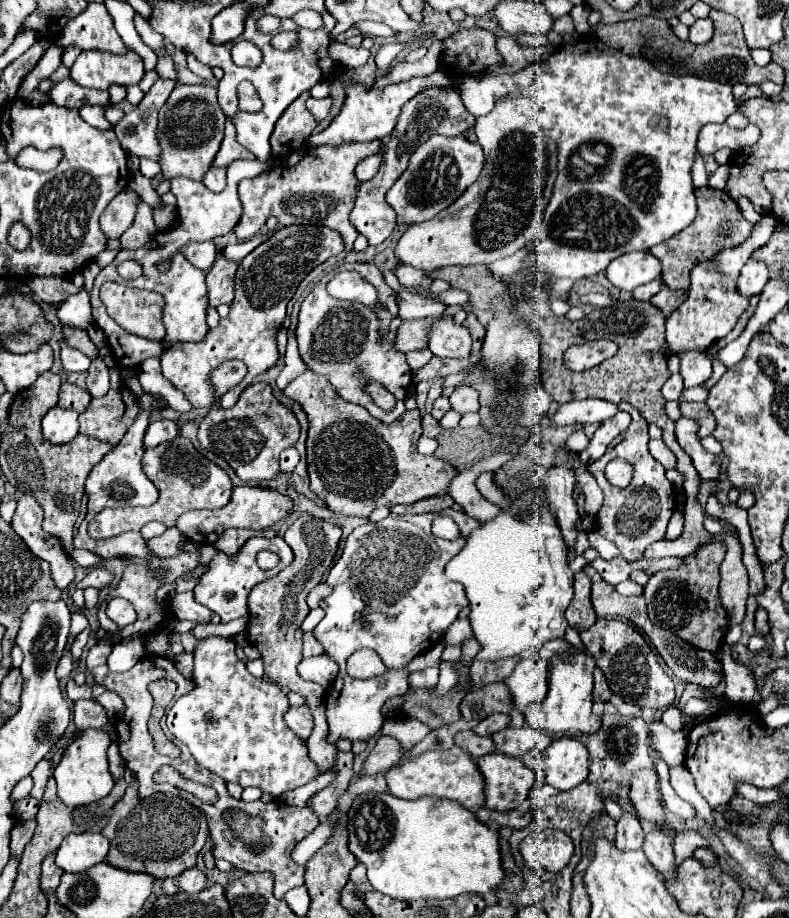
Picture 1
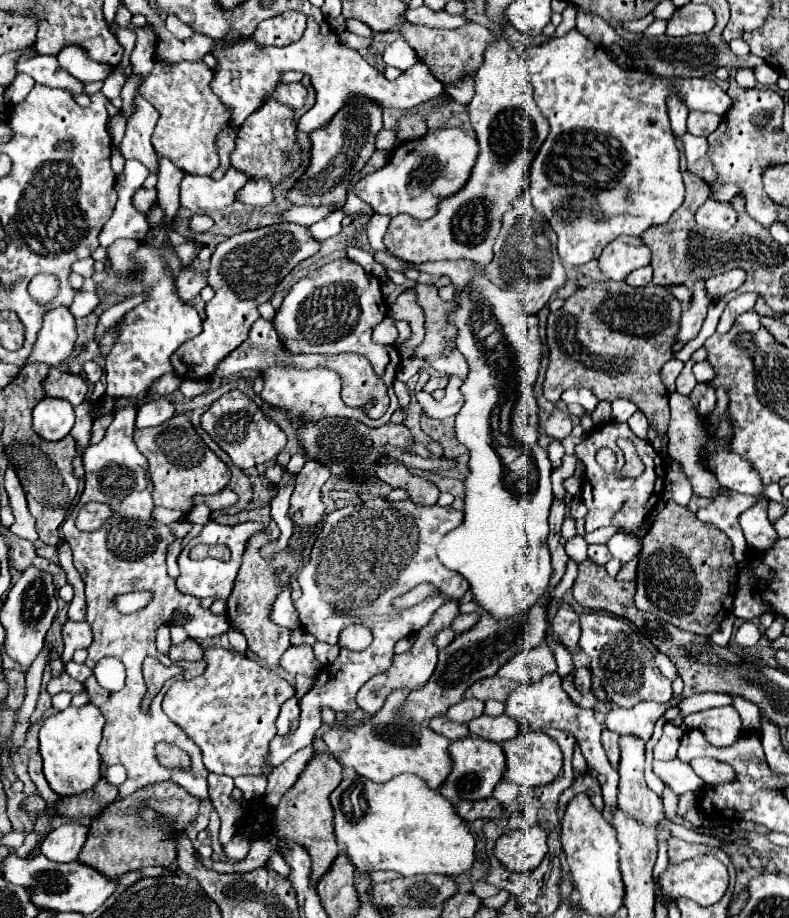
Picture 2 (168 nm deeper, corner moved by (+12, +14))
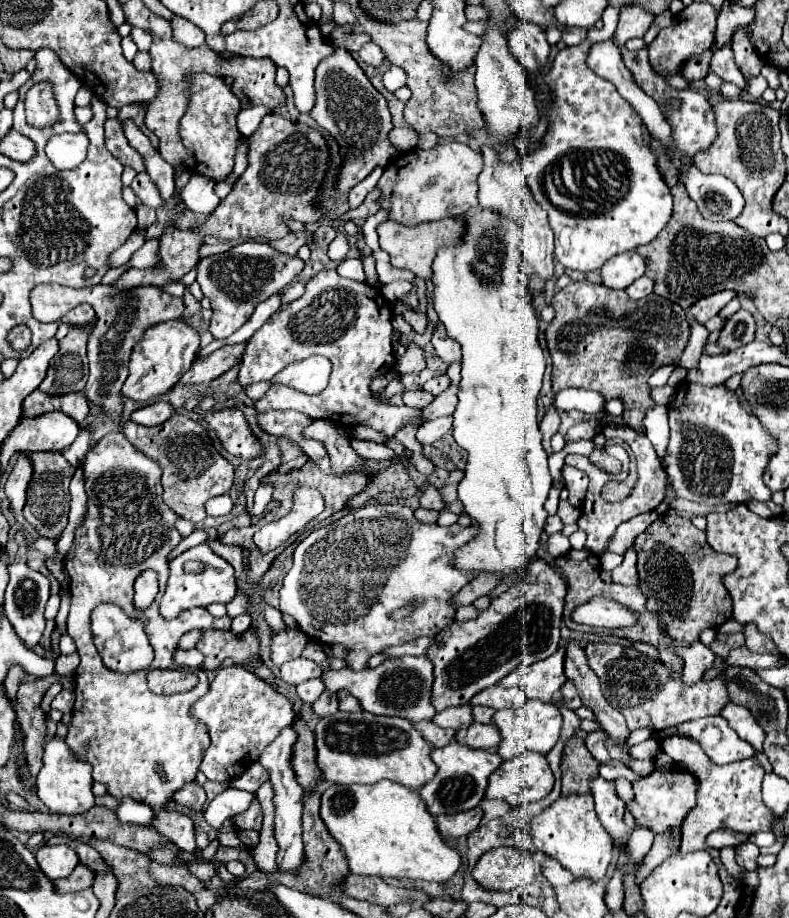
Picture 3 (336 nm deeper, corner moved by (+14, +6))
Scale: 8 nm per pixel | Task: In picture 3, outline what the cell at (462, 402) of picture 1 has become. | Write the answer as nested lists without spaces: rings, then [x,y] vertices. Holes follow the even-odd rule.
[[[438,323],[438,327],[434,329],[434,335],[432,335],[432,345],[436,349],[436,355],[446,363],[446,365],[452,365],[460,359],[460,345],[456,341],[452,341],[450,337],[446,337],[446,331],[442,329],[442,325]]]

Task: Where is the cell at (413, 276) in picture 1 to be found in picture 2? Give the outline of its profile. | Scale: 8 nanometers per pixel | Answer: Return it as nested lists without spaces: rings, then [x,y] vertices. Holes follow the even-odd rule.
[[[374,213],[370,219],[368,219],[368,225],[366,225],[366,233],[368,233],[368,241],[372,245],[374,251],[386,251],[384,243],[382,243],[382,237],[386,233],[386,227],[390,223],[390,217],[384,217],[384,215],[378,215]]]

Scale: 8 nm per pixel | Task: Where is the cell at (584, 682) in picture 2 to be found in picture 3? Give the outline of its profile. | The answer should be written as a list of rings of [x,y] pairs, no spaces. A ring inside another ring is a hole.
[[[568,679],[568,681],[564,683],[564,687],[560,689],[560,695],[564,697],[564,707],[568,707],[568,709],[578,709],[578,707],[582,705],[582,701],[580,701],[576,689],[574,689],[574,683],[572,683],[570,679]]]

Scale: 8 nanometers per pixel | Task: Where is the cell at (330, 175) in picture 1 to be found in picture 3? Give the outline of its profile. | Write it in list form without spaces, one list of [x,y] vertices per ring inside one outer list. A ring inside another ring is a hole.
[[[340,47],[334,49],[334,57],[326,57],[326,61],[322,61],[322,65],[318,65],[316,69],[318,101],[310,115],[340,145],[342,165],[338,171],[336,189],[338,193],[348,193],[356,183],[368,177],[376,165],[386,167],[396,157],[396,151],[388,141],[388,131],[392,129],[392,123],[386,99],[372,87],[368,77],[348,51]]]

